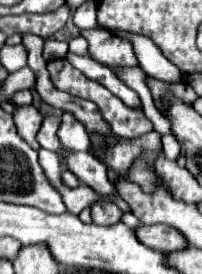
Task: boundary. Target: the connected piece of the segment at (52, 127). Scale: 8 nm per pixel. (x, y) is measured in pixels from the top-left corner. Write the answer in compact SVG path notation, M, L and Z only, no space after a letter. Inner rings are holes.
M45 116L43 120L43 126L37 134L37 142L41 144L41 148L47 148L47 150L53 150L57 152L61 148L59 140L57 140L57 128L59 128L59 118L57 116Z

